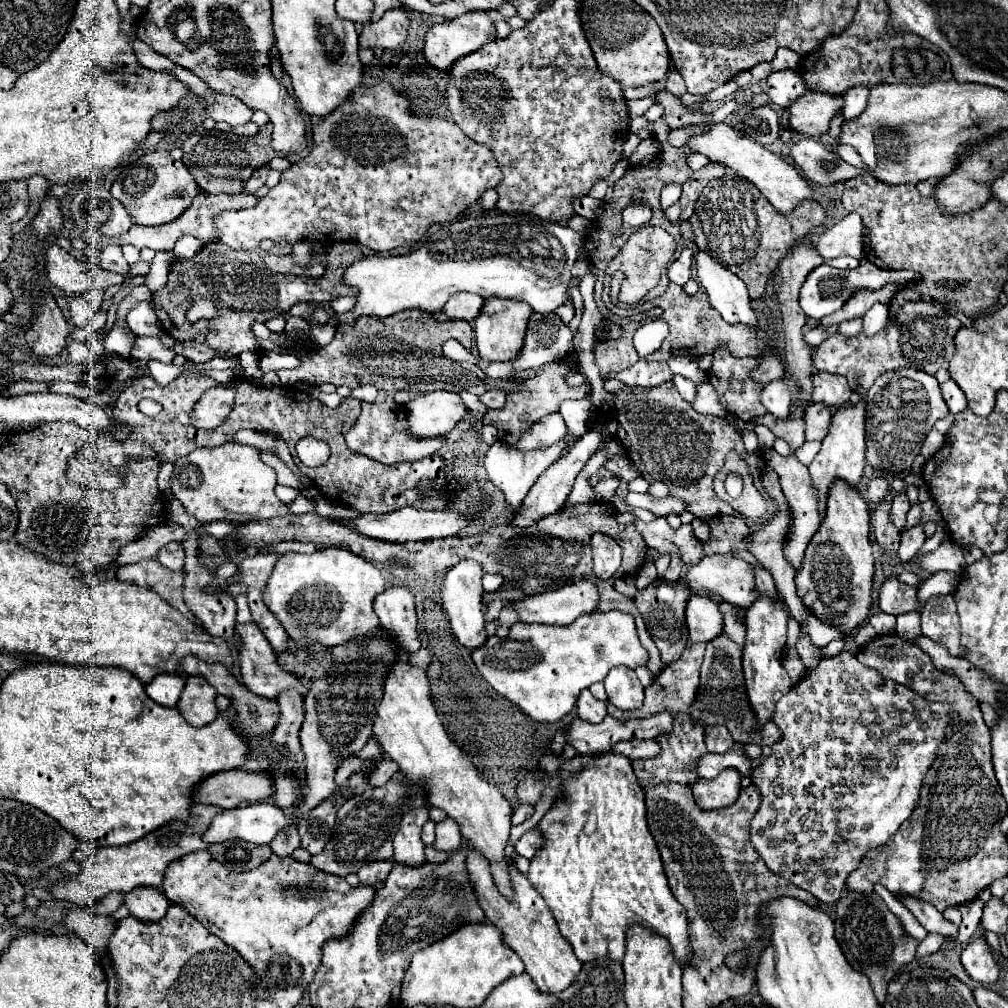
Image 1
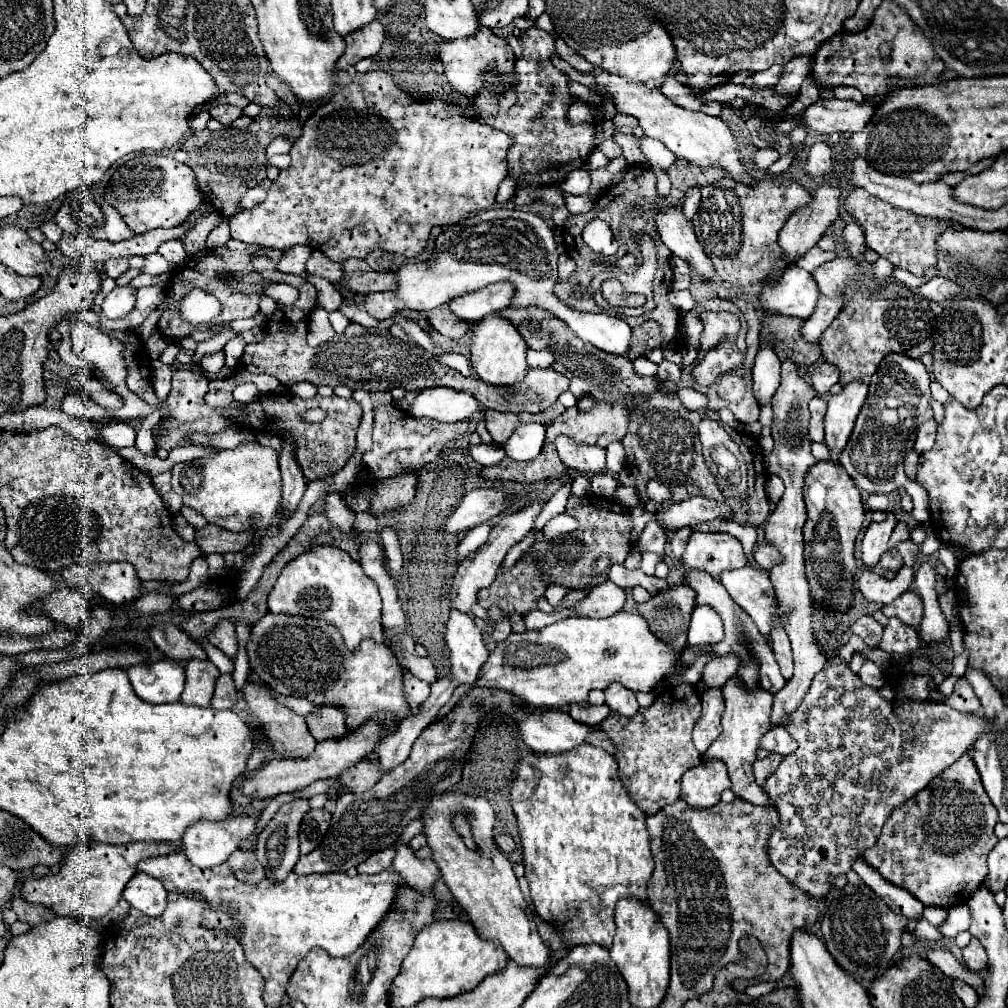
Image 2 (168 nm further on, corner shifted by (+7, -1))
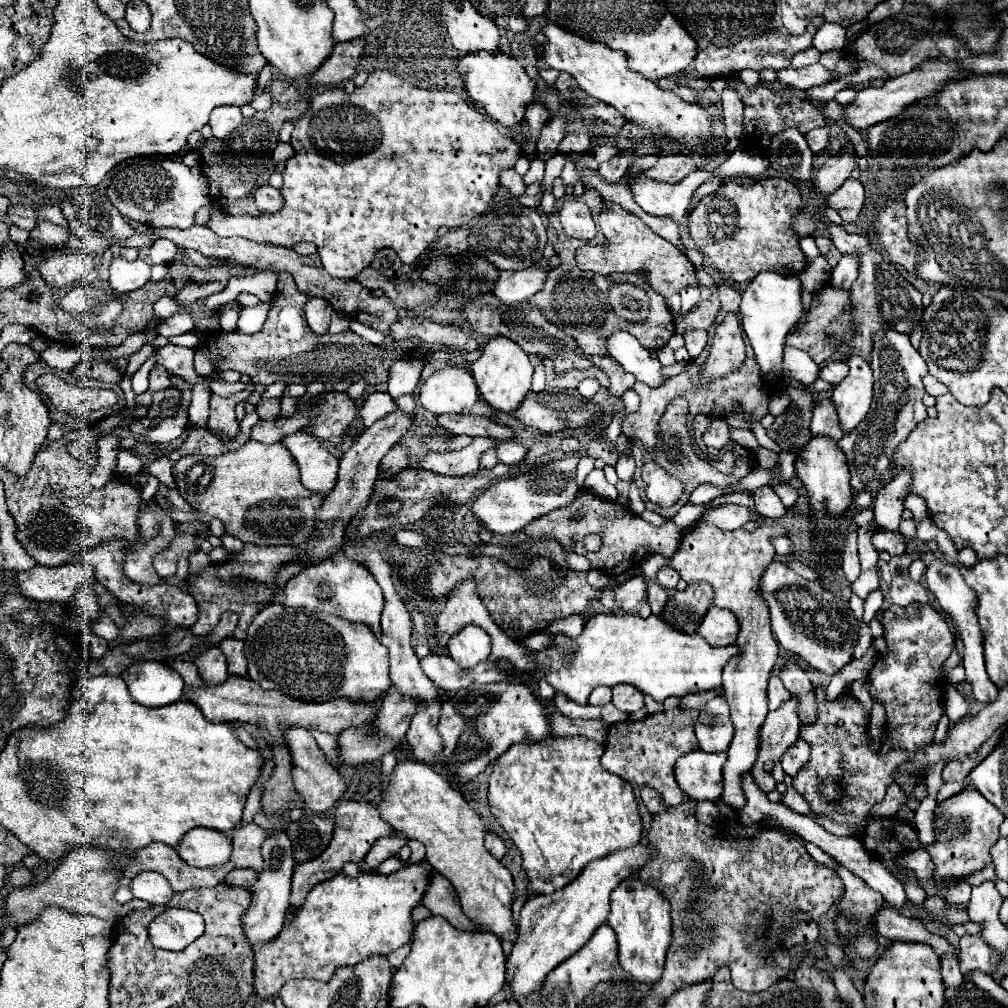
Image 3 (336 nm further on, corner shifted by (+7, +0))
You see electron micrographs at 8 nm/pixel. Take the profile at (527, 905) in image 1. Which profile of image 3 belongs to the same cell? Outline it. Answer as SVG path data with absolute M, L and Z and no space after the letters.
M414 759L398 761L398 765L392 769L390 779L382 785L378 811L380 811L380 817L388 825L392 825L392 829L396 833L402 833L406 839L416 839L416 841L424 843L426 861L454 885L454 889L458 893L458 899L460 899L460 905L462 905L464 913L470 919L474 919L478 925L490 929L500 939L516 941L518 927L512 923L512 911L510 911L512 895L514 895L512 875L498 859L494 859L484 849L486 831L484 831L482 819L474 811L474 805L458 789L454 789L446 777L442 777L432 767L428 767L424 763L418 763Z

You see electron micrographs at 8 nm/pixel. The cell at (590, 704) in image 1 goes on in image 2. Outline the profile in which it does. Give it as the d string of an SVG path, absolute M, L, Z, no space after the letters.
M572 704L570 706L570 716L580 722L580 724L588 724L588 726L598 726L606 716L608 716L610 708L606 704L602 706L592 706L592 704Z

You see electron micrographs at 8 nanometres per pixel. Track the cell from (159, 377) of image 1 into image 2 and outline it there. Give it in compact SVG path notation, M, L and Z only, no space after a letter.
M110 422L98 426L101 439L113 448L125 448L135 445L136 430L128 422Z

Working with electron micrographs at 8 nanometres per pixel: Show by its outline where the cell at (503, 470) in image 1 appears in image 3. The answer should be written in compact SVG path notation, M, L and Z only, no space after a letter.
M466 625L448 643L450 657L462 667L472 667L478 665L480 661L486 661L490 657L490 649L492 649L490 635L476 625Z

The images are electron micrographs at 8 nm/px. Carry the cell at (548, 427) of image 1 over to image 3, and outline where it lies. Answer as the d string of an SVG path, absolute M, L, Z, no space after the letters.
M502 441L496 445L496 455L498 455L498 463L514 465L514 463L520 463L524 459L526 451L516 441Z

